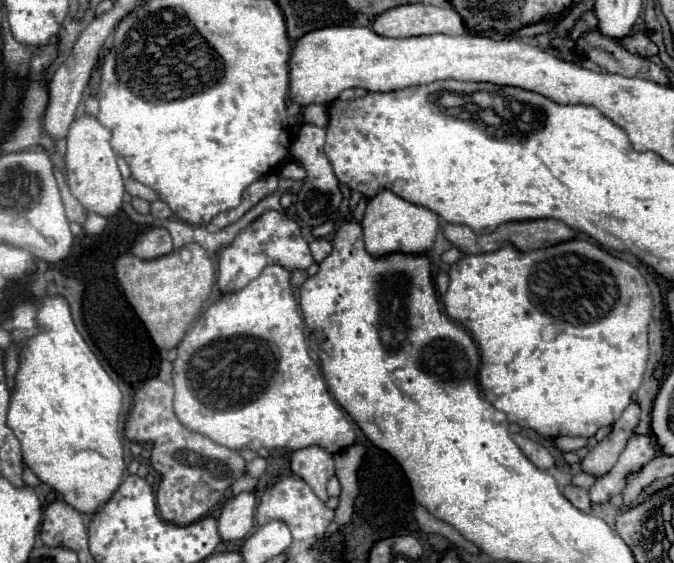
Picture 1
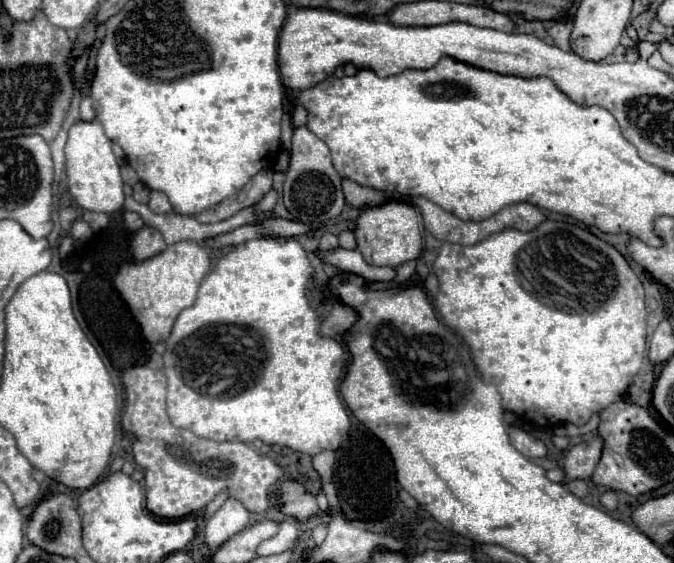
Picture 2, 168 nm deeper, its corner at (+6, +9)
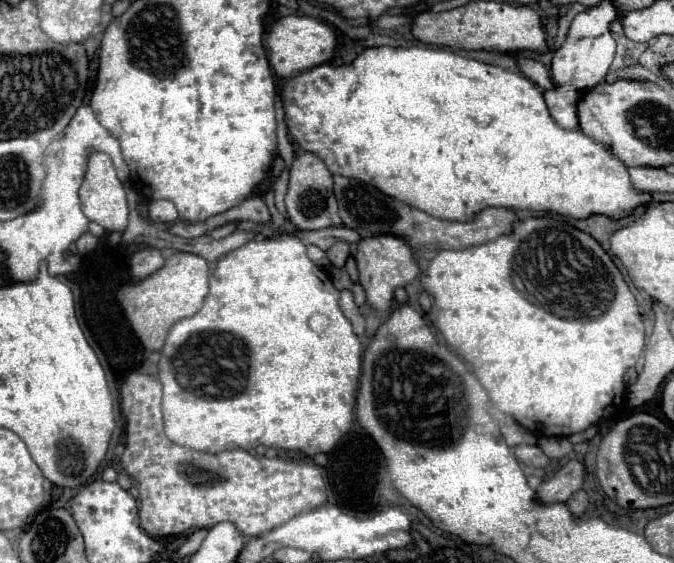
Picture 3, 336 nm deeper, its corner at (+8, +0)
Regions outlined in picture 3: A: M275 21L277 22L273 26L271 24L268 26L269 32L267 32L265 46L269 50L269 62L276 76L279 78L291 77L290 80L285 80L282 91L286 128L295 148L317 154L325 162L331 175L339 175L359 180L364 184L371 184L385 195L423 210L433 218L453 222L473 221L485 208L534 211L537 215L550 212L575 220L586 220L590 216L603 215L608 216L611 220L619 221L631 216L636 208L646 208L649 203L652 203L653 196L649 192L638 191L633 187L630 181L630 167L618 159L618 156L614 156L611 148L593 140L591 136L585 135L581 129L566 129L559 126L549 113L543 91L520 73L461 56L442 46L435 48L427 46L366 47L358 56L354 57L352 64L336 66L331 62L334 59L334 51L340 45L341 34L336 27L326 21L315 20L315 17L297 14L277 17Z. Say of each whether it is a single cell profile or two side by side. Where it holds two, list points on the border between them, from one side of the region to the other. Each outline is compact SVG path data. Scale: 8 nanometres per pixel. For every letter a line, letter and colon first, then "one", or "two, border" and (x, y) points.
A: two, border (330, 62), (315, 64), (296, 76), (291, 77)

